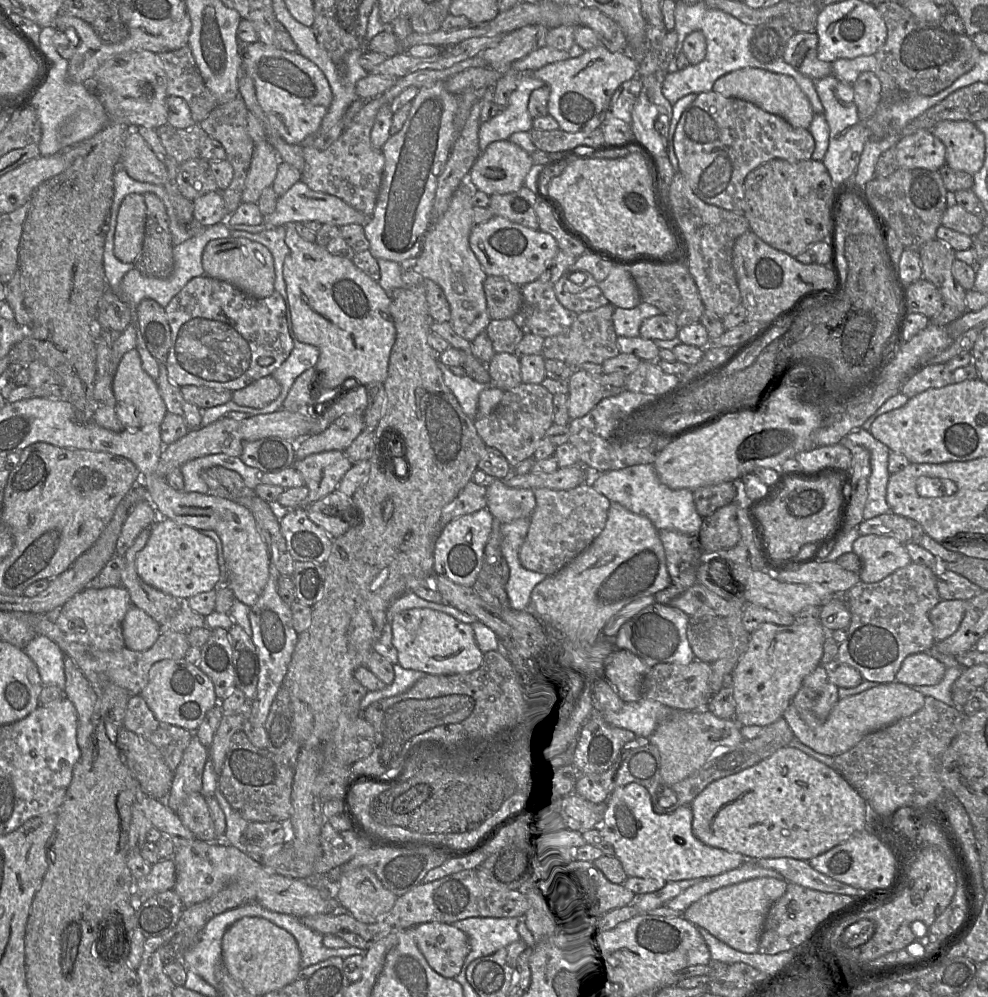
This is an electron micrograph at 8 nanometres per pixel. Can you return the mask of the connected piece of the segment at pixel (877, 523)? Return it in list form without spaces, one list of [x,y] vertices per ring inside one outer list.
[[[892,512],[862,521],[859,533],[861,536],[891,537],[903,545],[911,542],[909,521]]]

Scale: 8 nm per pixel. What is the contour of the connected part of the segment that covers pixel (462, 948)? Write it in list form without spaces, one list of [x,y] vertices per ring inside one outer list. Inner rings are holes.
[[[431,921],[413,928],[418,948],[438,974],[455,978],[470,951],[467,935],[452,924]]]

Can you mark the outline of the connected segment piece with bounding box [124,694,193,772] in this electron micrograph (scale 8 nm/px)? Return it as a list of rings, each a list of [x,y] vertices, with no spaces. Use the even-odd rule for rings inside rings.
[[[140,694],[128,700],[124,727],[156,746],[172,772],[193,736],[184,728],[158,721]]]

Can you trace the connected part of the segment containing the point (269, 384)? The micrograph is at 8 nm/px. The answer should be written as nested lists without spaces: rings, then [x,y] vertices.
[[[271,375],[260,378],[246,387],[232,392],[232,401],[239,406],[264,408],[281,392],[280,384]]]

